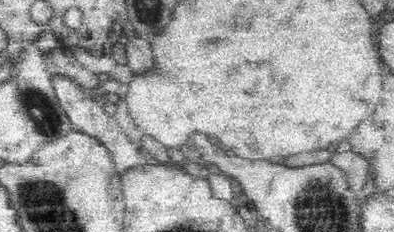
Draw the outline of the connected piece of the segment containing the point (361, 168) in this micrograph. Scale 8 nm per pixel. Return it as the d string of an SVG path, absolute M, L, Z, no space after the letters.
M336 152L332 155L330 162L339 167L345 174L349 189L355 193L363 190L370 174L369 161L362 154L353 152Z

